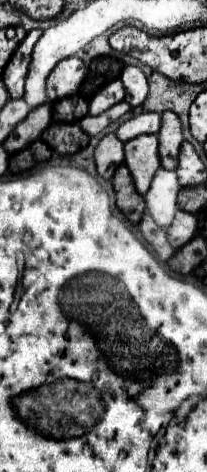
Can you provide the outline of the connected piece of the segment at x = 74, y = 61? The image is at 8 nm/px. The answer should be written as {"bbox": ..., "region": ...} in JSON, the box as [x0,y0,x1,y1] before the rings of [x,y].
{"bbox":[47,58,87,102],"region":[[[67,58],[61,60],[47,78],[47,96],[49,102],[55,102],[59,98],[71,96],[77,92],[81,80],[85,78],[87,66],[79,58]]]}

